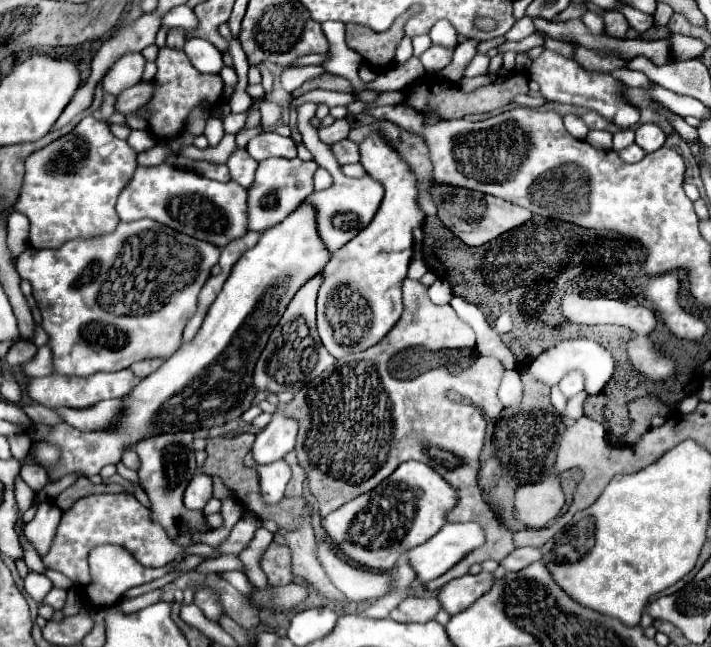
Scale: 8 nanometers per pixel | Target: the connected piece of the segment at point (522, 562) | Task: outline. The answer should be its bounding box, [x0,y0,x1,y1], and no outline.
[499,547,539,571]

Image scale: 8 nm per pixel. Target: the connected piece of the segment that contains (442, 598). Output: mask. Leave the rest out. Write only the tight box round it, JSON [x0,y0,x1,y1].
[437,573,493,615]

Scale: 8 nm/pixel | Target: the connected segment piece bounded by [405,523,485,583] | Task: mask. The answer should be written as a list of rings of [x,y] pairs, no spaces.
[[[445,523],[429,541],[425,541],[423,545],[413,547],[411,551],[407,551],[405,559],[413,567],[413,571],[417,571],[417,581],[427,583],[427,581],[443,575],[457,561],[461,561],[465,557],[465,553],[469,553],[471,549],[483,545],[483,541],[485,541],[483,529],[475,523]]]

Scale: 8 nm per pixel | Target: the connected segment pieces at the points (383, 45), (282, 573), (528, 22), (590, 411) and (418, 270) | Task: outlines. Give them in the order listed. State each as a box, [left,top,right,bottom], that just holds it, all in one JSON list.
[[347,9,413,67],[261,545,295,585],[505,17,535,41],[585,395,607,427],[407,258,428,279]]

